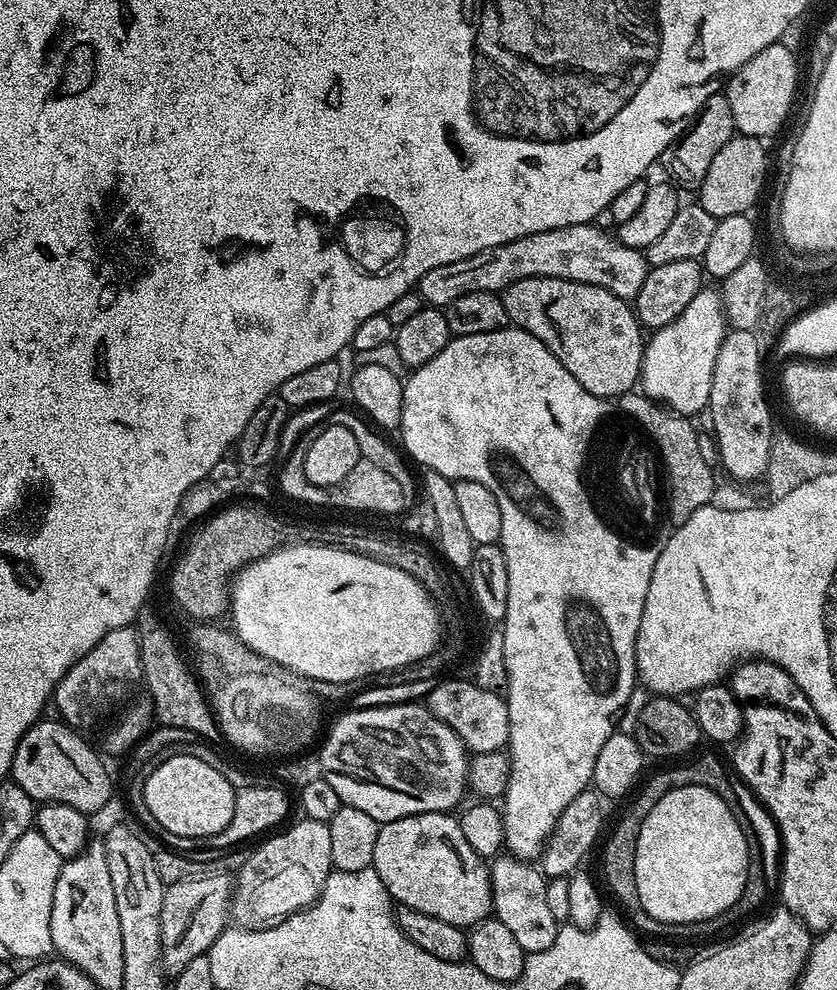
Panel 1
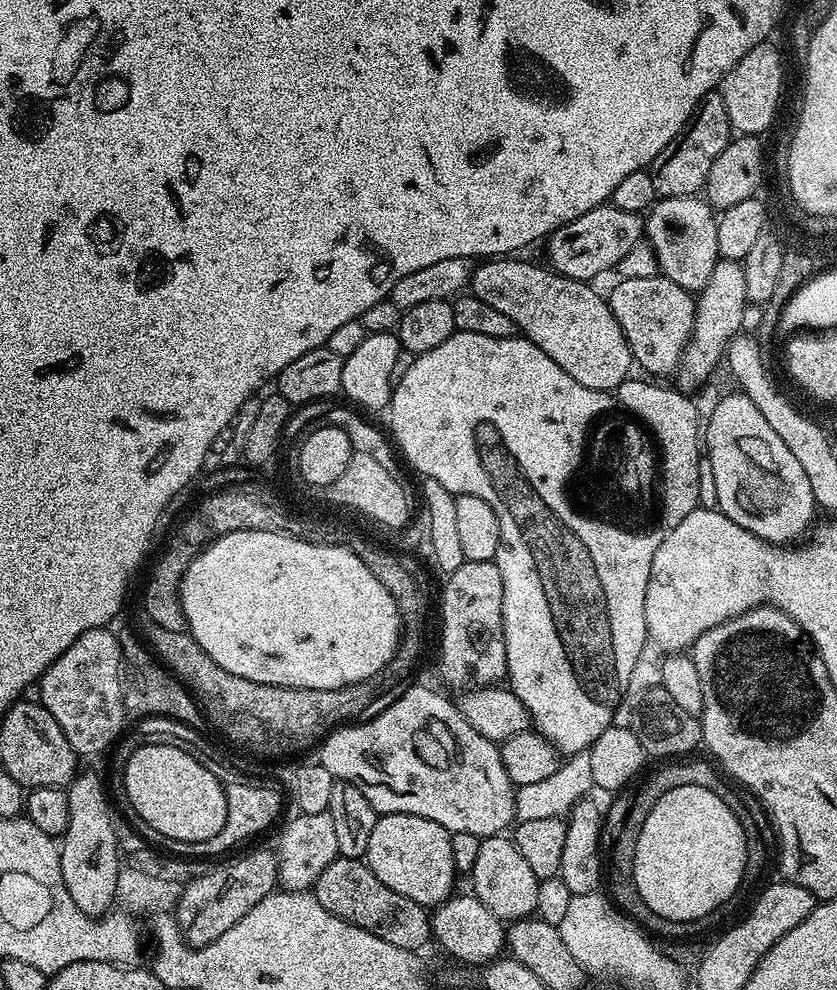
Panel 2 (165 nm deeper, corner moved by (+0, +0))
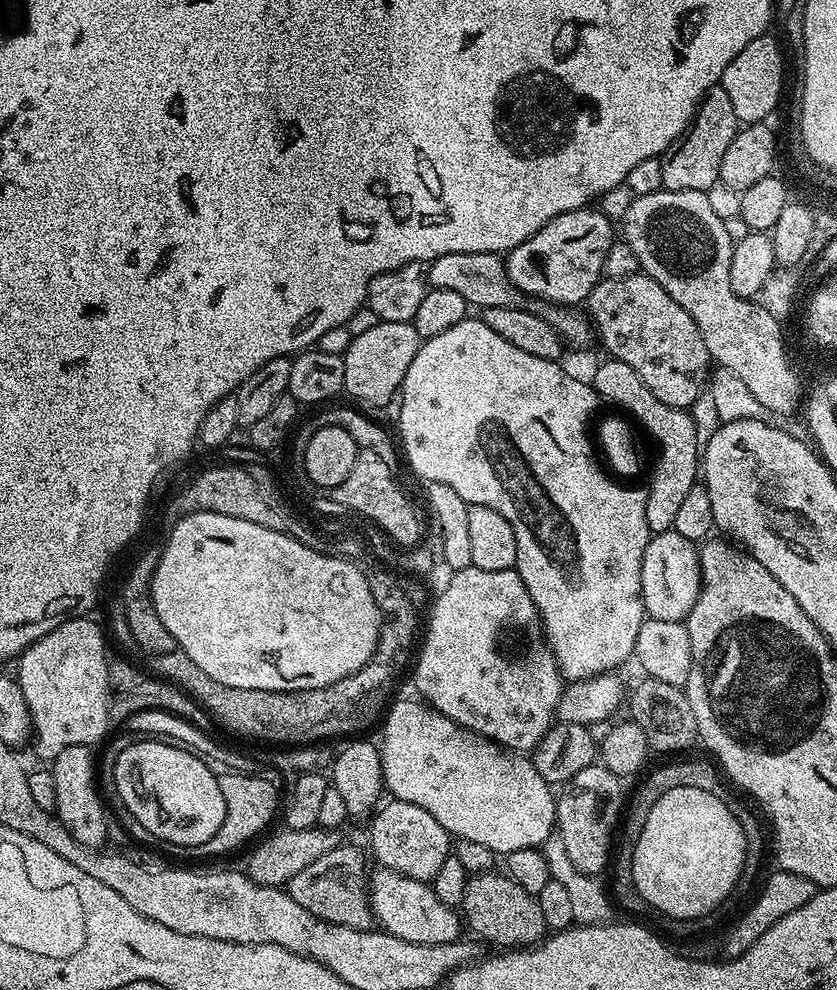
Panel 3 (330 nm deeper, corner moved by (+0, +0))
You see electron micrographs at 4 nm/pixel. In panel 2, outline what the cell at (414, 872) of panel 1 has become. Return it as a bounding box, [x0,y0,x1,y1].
[363,812,458,910]

